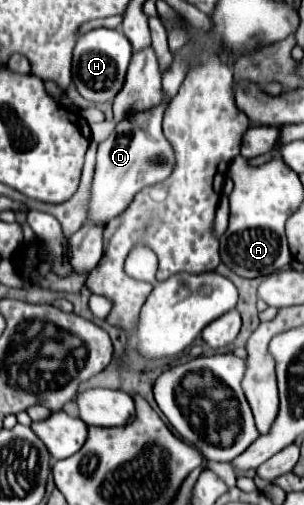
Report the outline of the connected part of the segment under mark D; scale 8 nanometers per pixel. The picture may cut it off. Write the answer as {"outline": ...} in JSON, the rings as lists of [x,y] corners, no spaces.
{"outline":[[[166,105],[142,111],[122,121],[116,131],[98,145],[96,169],[88,199],[86,221],[92,225],[106,225],[110,219],[124,213],[138,191],[164,181],[174,169],[174,151],[162,133],[162,115]]]}

